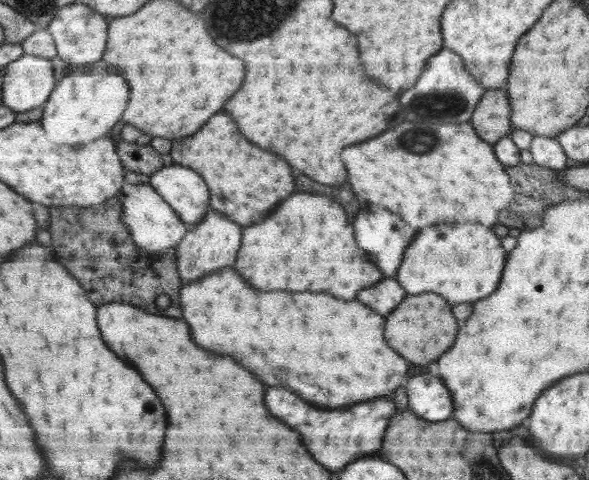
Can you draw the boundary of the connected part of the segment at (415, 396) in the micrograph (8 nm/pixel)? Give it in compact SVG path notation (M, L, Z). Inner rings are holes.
M432 374L414 376L408 386L408 407L420 418L430 422L440 422L452 419L454 401L452 393L444 382Z

